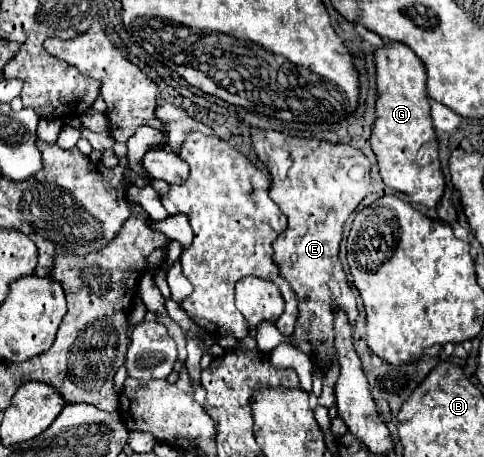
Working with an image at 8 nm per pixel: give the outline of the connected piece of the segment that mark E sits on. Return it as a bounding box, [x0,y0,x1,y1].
[252,130,370,408]

